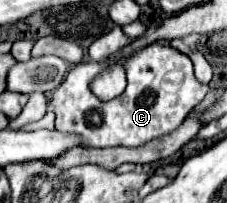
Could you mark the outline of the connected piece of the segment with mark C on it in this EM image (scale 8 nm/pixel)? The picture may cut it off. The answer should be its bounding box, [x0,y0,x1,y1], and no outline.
[49,42,209,148]

